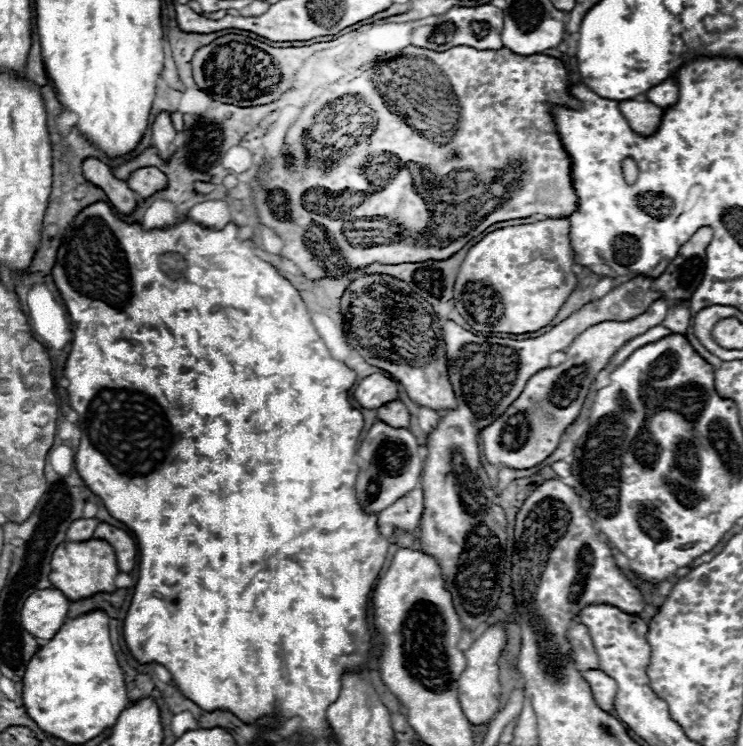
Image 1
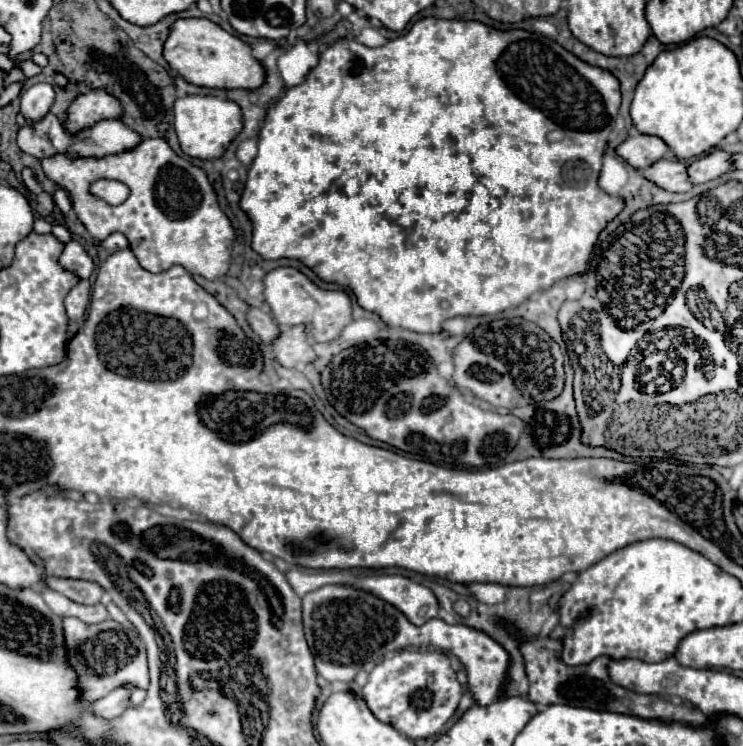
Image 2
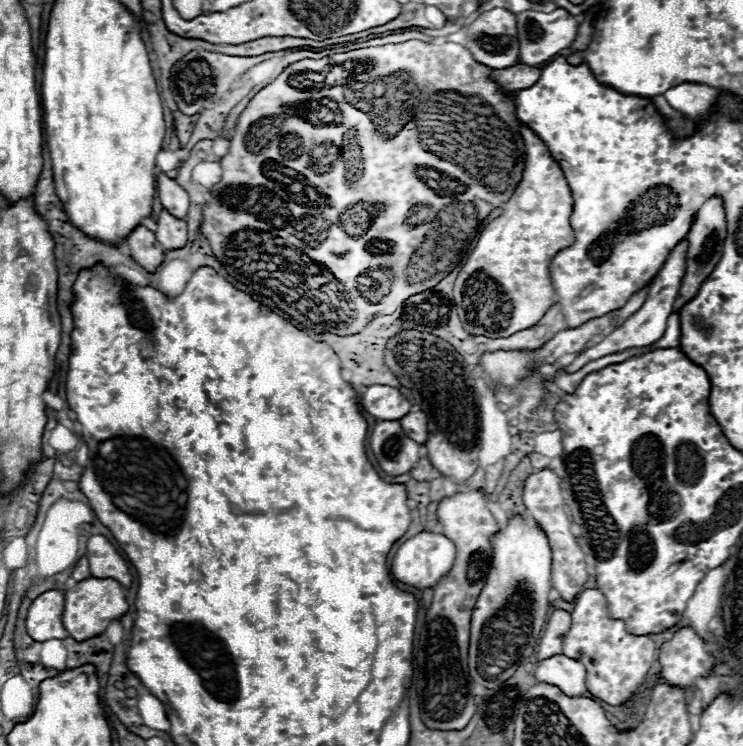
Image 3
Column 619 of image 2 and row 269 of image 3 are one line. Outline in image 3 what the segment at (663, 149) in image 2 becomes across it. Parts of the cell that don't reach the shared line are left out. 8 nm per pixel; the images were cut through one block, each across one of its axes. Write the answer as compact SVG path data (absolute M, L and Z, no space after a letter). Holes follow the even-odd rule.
M142 224L130 232L128 248L132 258L148 272L154 272L164 260L164 248L158 244L154 232Z

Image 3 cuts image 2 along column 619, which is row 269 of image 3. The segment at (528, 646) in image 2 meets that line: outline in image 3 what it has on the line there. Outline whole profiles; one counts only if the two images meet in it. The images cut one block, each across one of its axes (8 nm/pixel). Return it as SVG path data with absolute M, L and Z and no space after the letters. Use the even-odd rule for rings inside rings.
M708 198L702 208L696 214L696 220L692 222L692 228L686 236L688 240L688 250L686 250L686 274L682 278L682 286L678 292L678 298L674 302L674 310L678 312L686 302L690 302L698 288L702 286L702 282L710 276L710 272L714 270L714 266L718 264L720 256L722 256L722 246L724 246L724 238L726 238L726 220L724 220L724 210L722 210L722 202L718 198Z

